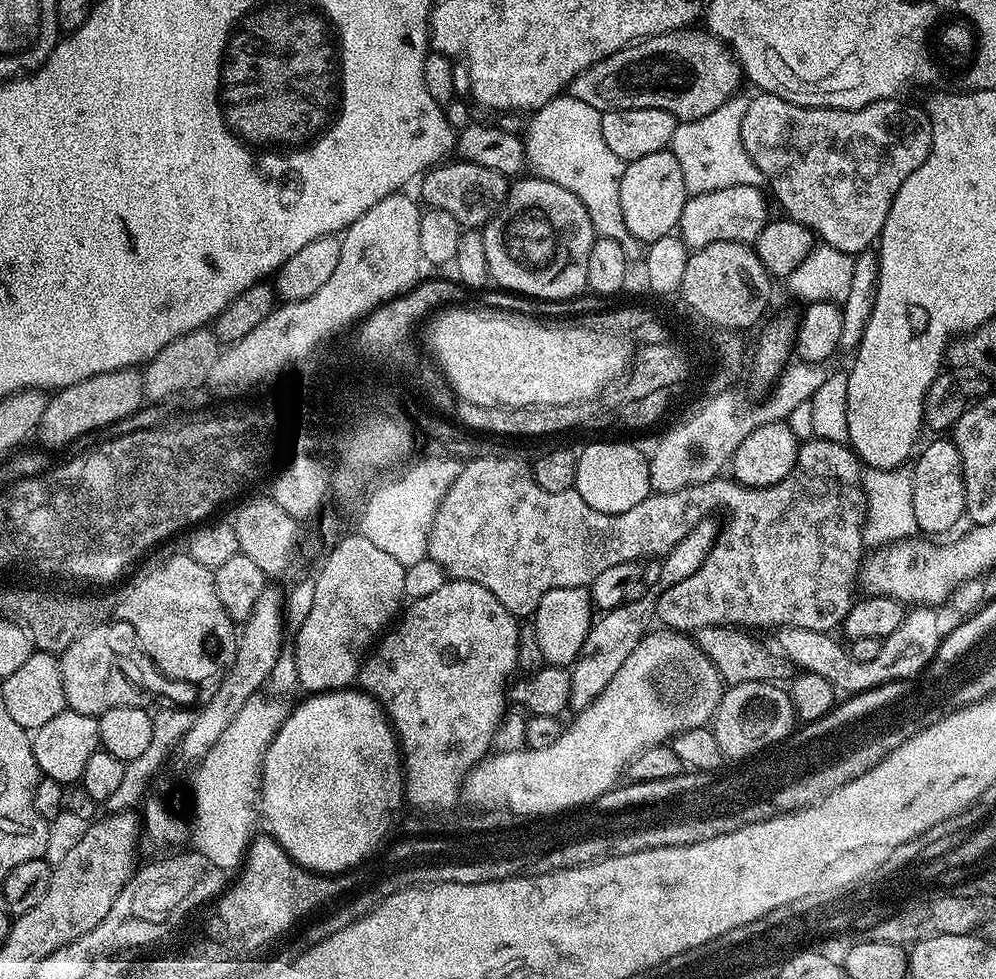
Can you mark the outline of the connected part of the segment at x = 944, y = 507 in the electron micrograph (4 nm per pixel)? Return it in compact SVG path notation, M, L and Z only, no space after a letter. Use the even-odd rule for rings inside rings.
M932 438L928 445L919 449L911 465L914 482L914 518L921 533L948 532L966 513L966 486L962 474L962 458L955 444L948 438ZM920 456L920 457L919 457Z

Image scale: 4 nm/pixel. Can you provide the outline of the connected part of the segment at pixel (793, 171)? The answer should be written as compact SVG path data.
M769 92L749 99L742 118L742 146L764 175L771 195L785 208L787 219L809 228L823 243L855 258L879 241L890 206L902 182L926 162L932 152L932 119L923 107L908 109L903 99L879 100L854 110L807 108Z

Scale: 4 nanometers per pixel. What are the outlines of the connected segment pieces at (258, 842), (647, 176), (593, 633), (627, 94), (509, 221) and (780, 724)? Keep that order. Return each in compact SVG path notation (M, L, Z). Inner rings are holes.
M257 835L249 844L244 862L235 873L236 884L229 883L220 892L212 916L216 924L220 924L220 932L228 932L232 940L244 940L244 948L252 948L252 944L268 940L281 928L292 932L295 916L316 901L338 892L345 883L344 880L322 881L305 875L305 868L297 864L273 836L263 835Z
M671 150L627 161L622 174L622 186L618 190L618 202L622 206L622 218L626 218L626 230L630 230L632 237L645 245L663 236L673 235L680 227L682 210L689 195L686 178L682 176L682 165Z
M645 594L637 600L625 600L593 623L592 629L586 634L586 642L582 642L580 657L570 668L572 681L569 702L573 709L590 706L590 702L594 702L594 698L598 698L598 694L610 686L610 678L622 670L622 662L630 658L630 650L634 650L634 646L638 646L638 642L648 635L655 620L656 604L651 600L651 595Z
M689 26L681 28L679 32L667 32L657 36L645 36L635 44L627 44L622 50L610 54L602 62L594 62L582 74L578 74L569 82L567 95L578 98L578 102L586 102L586 106L594 106L601 114L612 112L614 109L630 110L631 108L653 108L666 110L677 121L697 120L706 118L706 114L714 114L722 102L741 91L742 73L736 55L727 44L722 43L717 36L707 30Z
M535 174L517 179L509 187L503 206L482 231L486 242L486 262L490 262L491 283L497 289L533 300L572 301L588 288L587 270L590 250L597 238L596 227L590 222L586 206L582 206L582 202L570 194L566 186L558 186L558 182L544 180Z
M763 680L734 684L725 691L710 725L725 757L732 760L755 757L793 733L798 724L798 717L791 695L780 688L783 687L779 683Z

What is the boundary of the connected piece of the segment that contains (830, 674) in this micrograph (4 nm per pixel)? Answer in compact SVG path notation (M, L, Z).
M912 606L905 611L902 626L894 630L894 634L882 640L882 650L870 662L858 662L847 647L844 648L835 640L835 635L818 630L802 630L801 628L775 629L776 655L784 657L789 664L800 672L813 672L826 682L836 687L837 693L853 694L870 691L871 688L883 684L896 683L899 680L910 680L920 675L928 663L934 658L940 646L942 635L937 629L938 611L932 606Z

